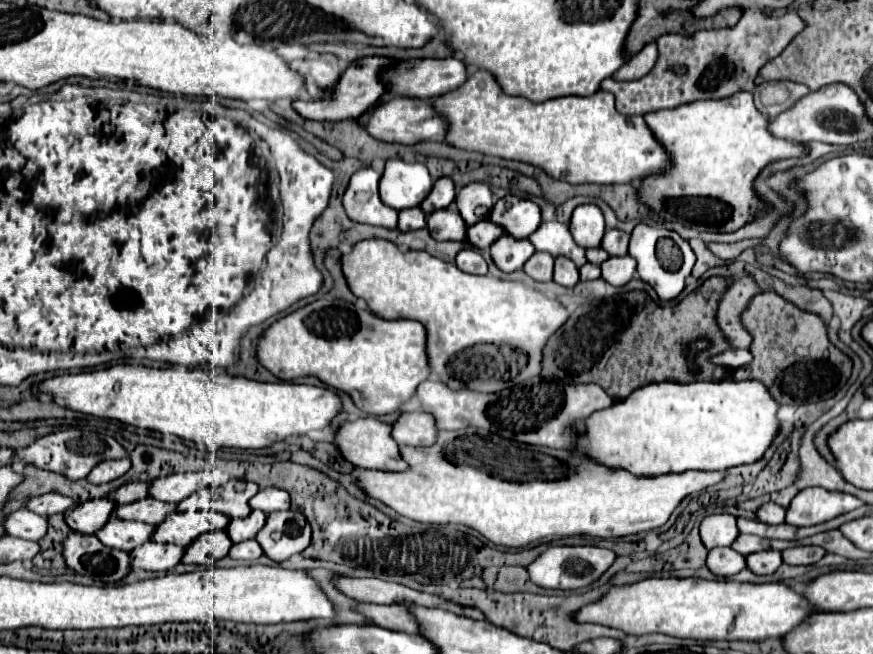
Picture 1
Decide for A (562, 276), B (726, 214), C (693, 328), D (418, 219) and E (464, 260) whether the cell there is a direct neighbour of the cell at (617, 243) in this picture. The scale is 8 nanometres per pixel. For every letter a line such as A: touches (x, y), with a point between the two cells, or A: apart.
A: apart
B: apart
C: apart
D: apart
E: apart

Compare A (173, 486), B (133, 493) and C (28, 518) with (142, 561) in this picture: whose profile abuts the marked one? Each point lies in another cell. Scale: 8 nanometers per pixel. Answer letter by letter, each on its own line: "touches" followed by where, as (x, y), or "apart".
A: apart
B: apart
C: apart

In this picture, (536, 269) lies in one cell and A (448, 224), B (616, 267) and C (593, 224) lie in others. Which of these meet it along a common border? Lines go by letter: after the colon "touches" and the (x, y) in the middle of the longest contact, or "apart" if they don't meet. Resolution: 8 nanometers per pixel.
A: apart
B: apart
C: apart

